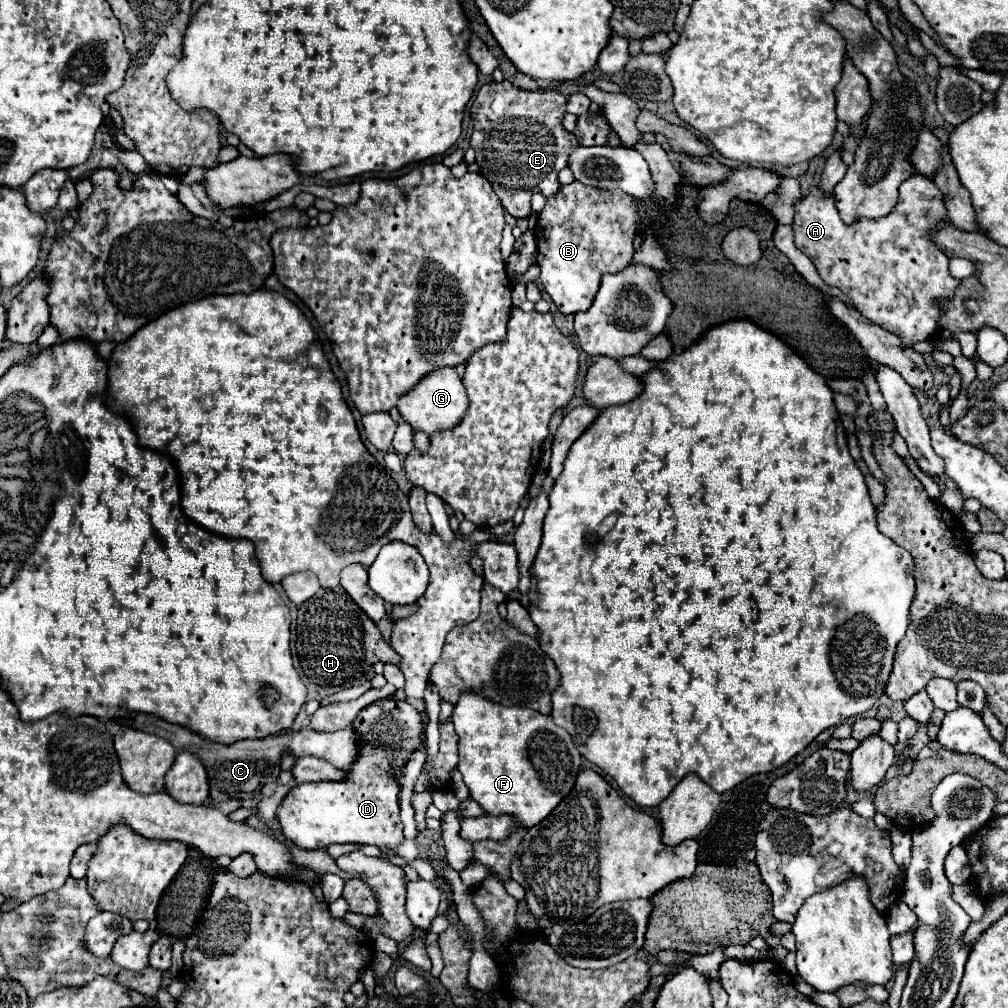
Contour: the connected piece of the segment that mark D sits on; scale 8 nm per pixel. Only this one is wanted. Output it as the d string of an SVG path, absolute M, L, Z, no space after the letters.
M380 700L368 706L360 716L354 720L356 732L362 736L360 756L356 758L354 766L350 768L348 780L342 782L308 782L294 786L282 800L276 810L282 834L302 850L316 850L326 848L330 844L374 844L378 848L396 848L402 840L402 822L398 812L398 786L392 778L392 770L396 766L404 766L412 752L420 746L420 736L424 734L424 720L422 714L410 706L408 702L400 700Z

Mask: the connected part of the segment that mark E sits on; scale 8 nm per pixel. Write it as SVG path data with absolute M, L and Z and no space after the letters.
M508 80L496 84L486 84L478 90L476 100L472 102L470 114L474 120L474 132L470 138L470 146L476 152L476 164L480 166L480 174L492 184L496 196L500 198L502 206L514 218L528 218L530 216L530 196L540 192L544 196L554 196L560 190L560 182L556 174L566 166L566 130L562 128L562 116L552 114L552 98L562 98L562 92L556 88L540 88L540 90L524 90Z

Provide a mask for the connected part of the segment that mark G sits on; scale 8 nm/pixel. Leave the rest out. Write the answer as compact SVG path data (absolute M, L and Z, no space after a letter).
M440 368L428 372L416 386L412 386L406 394L402 394L396 408L414 430L422 430L428 436L432 436L434 432L448 430L460 424L460 416L464 416L468 408L468 394L454 368Z

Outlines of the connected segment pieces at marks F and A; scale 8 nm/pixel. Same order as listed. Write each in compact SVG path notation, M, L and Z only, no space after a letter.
M464 694L454 706L452 720L460 738L458 770L464 776L470 796L480 804L484 814L508 814L514 816L516 824L520 824L522 828L532 828L540 820L544 820L544 816L548 816L574 788L574 782L582 770L582 756L574 746L570 734L562 726L556 726L550 716L520 706L502 708L476 694Z
M920 174L910 176L900 186L900 198L896 208L888 216L876 220L858 220L856 224L846 226L836 212L832 196L824 196L818 188L812 188L806 198L796 202L794 208L796 208L796 216L792 228L794 228L796 246L814 262L818 274L826 284L840 288L854 300L858 312L864 318L886 328L888 332L898 334L906 346L928 340L938 332L940 308L934 304L934 298L952 296L960 280L948 274L948 256L930 242L928 232L930 228L946 220L946 208L940 190L932 184L928 176L920 176Z

